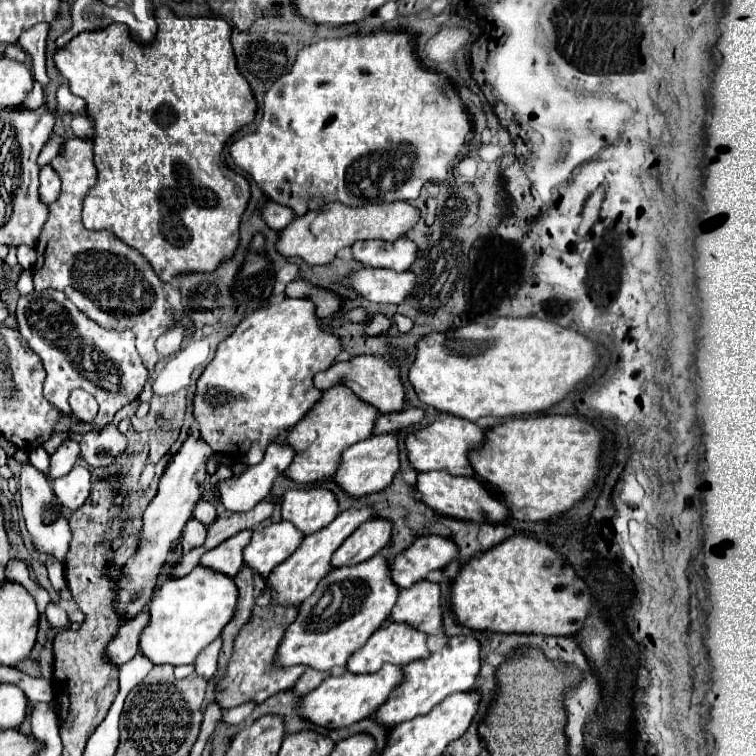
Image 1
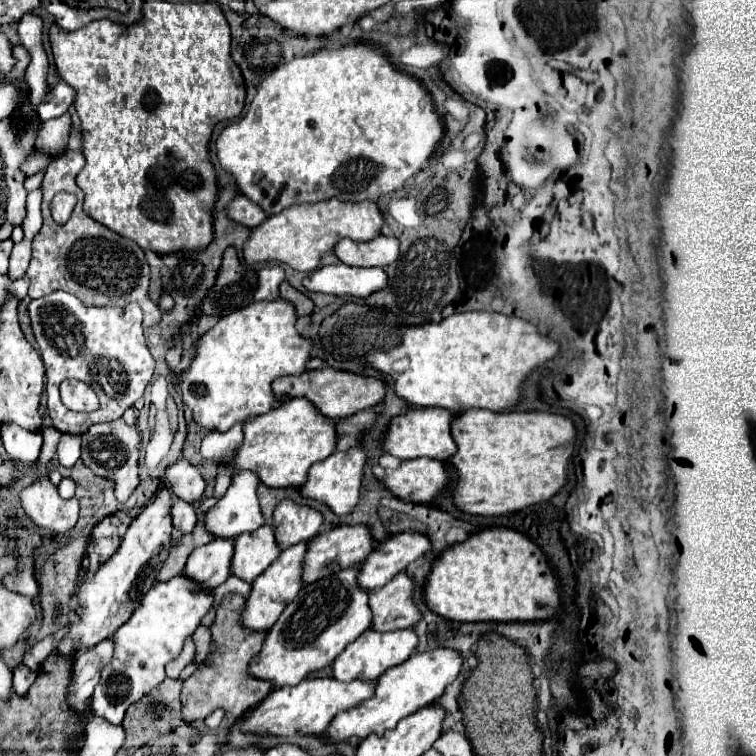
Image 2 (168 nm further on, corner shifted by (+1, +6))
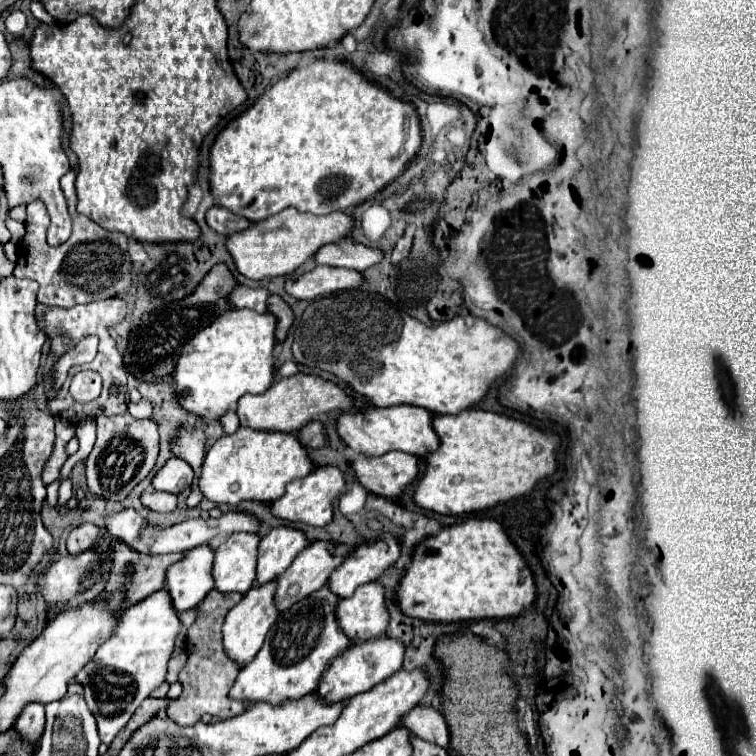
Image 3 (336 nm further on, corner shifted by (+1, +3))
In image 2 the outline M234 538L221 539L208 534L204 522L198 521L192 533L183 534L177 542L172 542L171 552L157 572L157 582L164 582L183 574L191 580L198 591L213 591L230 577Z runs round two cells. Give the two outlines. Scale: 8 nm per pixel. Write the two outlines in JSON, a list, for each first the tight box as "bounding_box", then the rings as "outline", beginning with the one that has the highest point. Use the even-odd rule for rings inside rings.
[{"bounding_box":[157,521,216,582],"outline":[[[198,521],[192,533],[183,534],[177,542],[172,542],[171,552],[161,568],[157,572],[157,582],[164,582],[172,579],[176,575],[182,574],[183,567],[191,553],[201,545],[213,541],[216,537],[208,534],[204,522]]]},{"bounding_box":[182,538,234,591],"outline":[[[215,538],[189,555],[182,574],[198,591],[213,591],[230,577],[234,538]]]}]

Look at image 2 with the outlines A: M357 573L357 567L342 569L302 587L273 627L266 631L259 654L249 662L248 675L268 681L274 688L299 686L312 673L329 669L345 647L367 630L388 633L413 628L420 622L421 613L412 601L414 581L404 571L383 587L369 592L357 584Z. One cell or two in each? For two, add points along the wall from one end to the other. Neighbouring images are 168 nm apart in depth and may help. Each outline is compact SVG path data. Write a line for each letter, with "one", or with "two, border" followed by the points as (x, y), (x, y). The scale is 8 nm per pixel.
A: two, border (368, 592), (367, 606), (371, 614), (370, 628)

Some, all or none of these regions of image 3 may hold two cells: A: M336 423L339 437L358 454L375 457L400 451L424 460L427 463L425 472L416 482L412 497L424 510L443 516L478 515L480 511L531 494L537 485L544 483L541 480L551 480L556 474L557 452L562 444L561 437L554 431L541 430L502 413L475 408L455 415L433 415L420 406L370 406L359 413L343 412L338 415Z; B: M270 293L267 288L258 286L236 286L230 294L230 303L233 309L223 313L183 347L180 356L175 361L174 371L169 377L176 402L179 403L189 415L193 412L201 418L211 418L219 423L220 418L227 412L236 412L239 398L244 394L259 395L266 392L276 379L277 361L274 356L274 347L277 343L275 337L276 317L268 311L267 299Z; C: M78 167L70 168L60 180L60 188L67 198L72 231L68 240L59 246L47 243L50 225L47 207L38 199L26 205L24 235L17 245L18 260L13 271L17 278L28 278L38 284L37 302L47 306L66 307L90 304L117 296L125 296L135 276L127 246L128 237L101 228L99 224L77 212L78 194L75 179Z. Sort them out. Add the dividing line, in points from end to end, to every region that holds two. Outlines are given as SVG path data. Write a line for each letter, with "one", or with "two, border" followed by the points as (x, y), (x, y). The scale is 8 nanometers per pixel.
A: two, border (434, 415), (431, 425), (438, 437), (439, 445), (422, 459)
B: two, border (233, 308), (249, 308), (260, 312), (268, 311)
C: one

